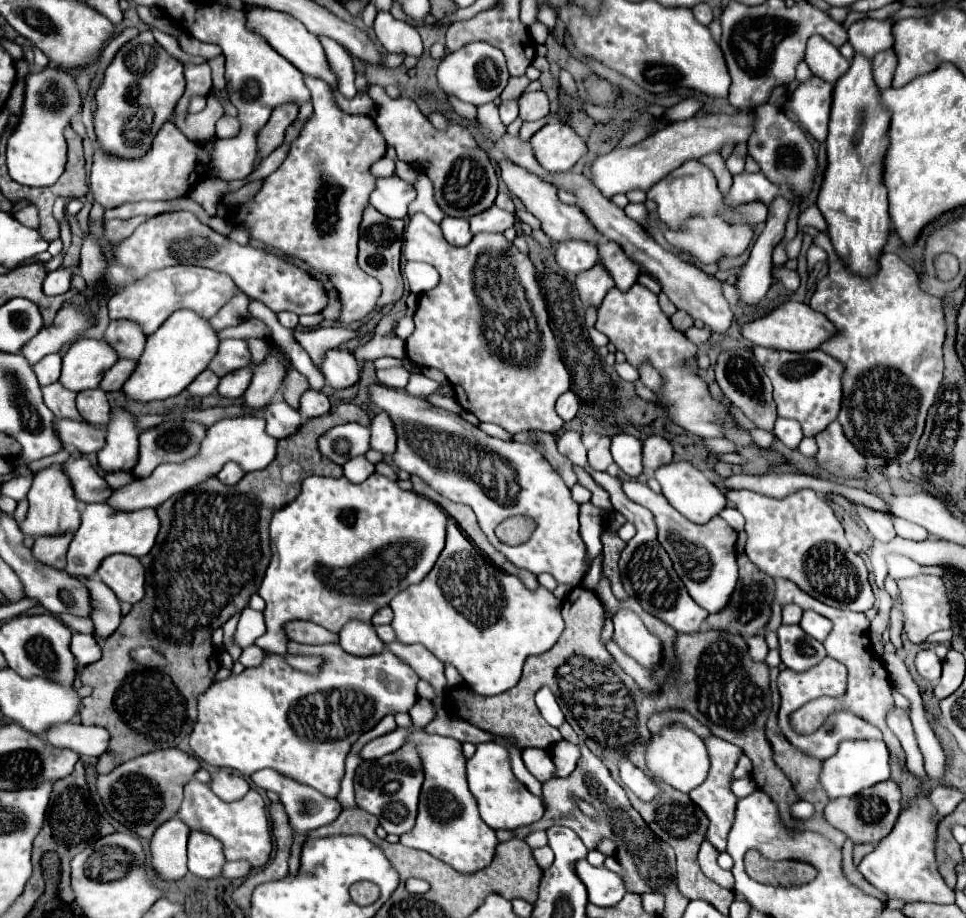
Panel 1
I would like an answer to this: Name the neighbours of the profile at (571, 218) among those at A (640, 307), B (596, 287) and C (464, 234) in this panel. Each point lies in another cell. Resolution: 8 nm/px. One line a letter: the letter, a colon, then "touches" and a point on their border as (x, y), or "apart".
A: apart
B: apart
C: apart

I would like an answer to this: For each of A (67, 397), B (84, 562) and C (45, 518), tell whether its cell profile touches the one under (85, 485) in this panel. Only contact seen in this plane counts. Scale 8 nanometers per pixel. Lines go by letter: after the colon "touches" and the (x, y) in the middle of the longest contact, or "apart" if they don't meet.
A: apart
B: touches (94, 502)
C: touches (72, 485)

